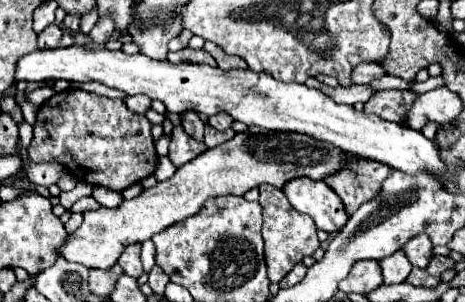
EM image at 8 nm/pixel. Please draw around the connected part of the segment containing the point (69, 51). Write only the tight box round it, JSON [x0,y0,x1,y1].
[16,46,446,180]

